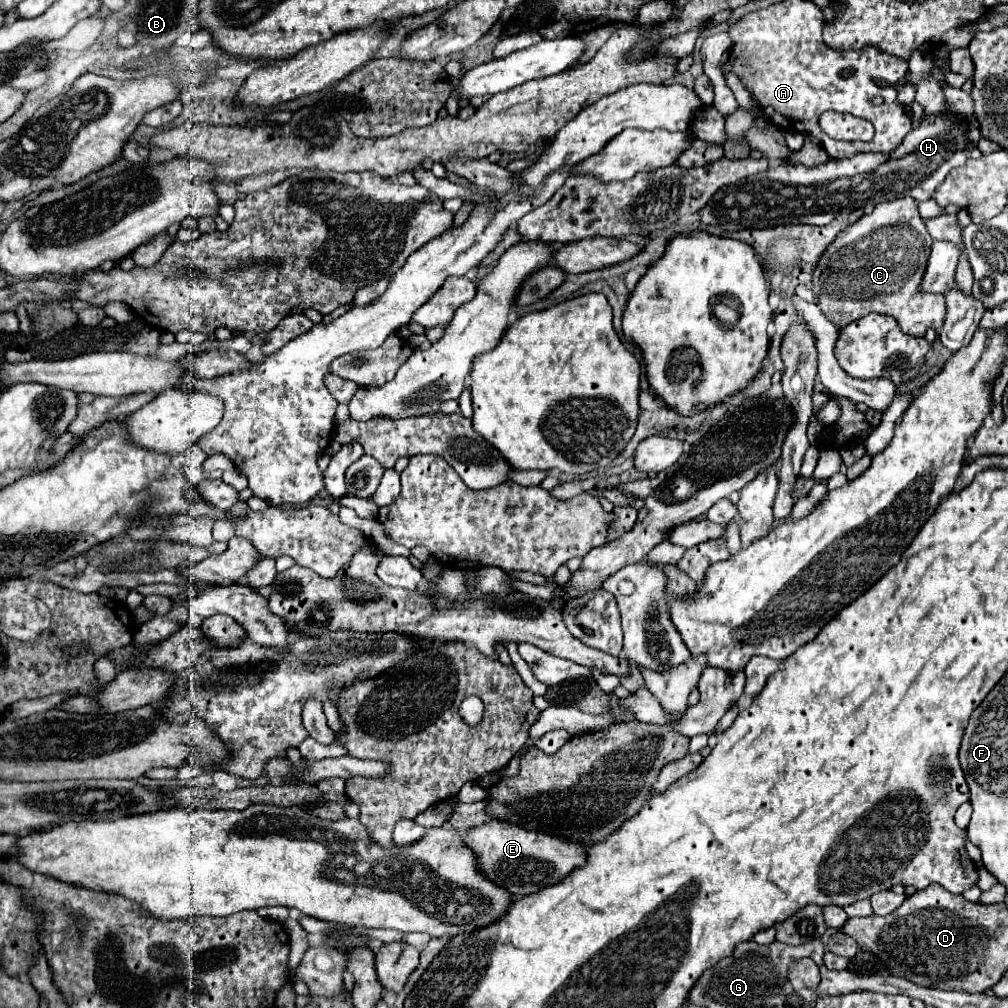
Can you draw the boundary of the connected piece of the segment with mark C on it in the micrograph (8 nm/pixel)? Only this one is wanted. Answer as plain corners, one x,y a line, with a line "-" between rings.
899,197
875,205
871,213
843,229
821,255
819,267
813,271
819,309
837,327
869,313
881,313
895,317
907,335
925,335
929,327
937,331
945,317
945,301
941,295
919,293
931,243
915,199

